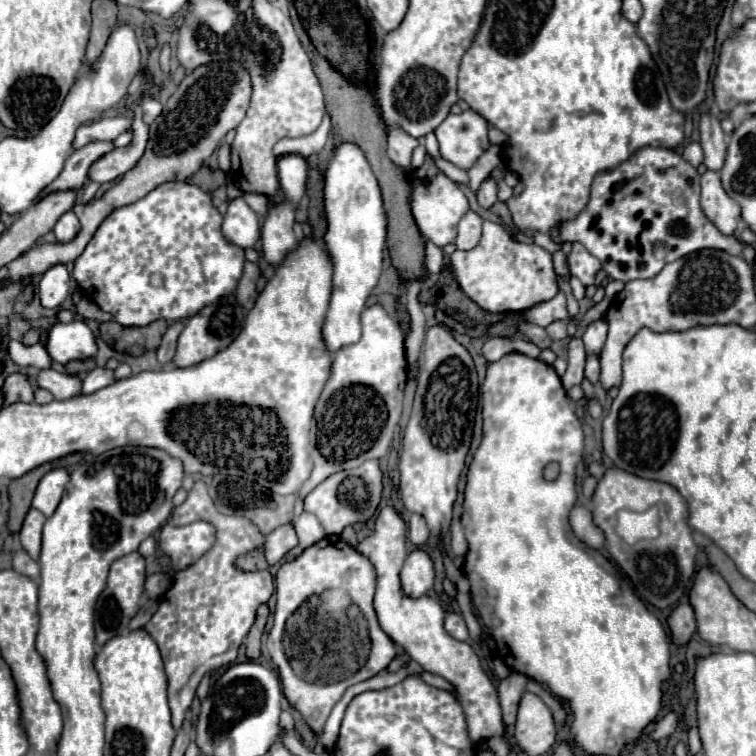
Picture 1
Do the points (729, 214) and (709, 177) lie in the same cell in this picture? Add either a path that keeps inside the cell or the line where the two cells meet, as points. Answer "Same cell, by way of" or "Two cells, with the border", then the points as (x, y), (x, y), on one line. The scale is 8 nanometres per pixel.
Same cell, by way of (714, 179)

